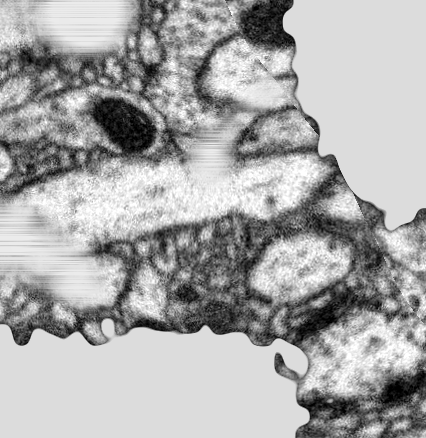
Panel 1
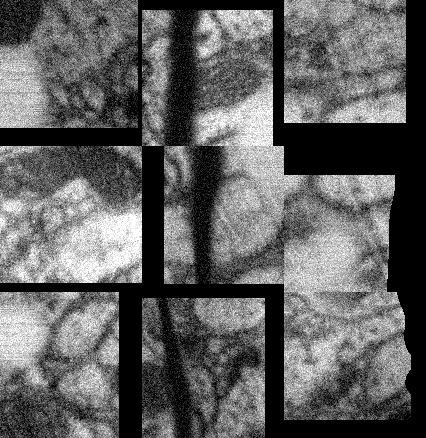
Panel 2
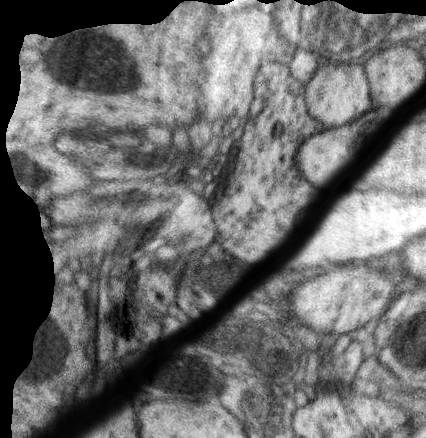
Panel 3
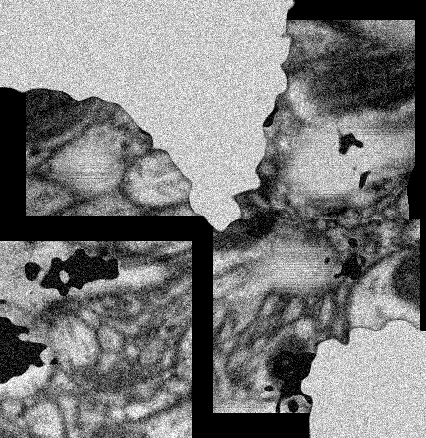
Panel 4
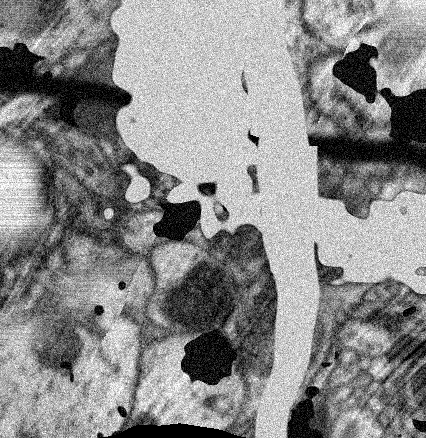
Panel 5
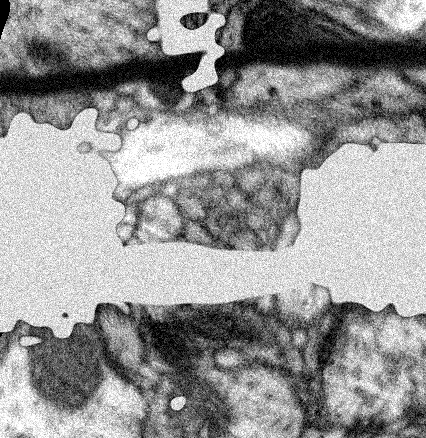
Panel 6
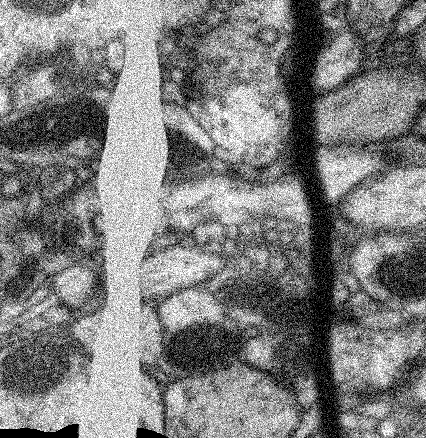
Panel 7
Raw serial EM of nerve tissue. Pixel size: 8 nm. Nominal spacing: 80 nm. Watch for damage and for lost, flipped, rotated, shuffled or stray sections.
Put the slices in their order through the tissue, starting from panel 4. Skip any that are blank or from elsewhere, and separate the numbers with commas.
4, 6, 1, 2, 7, 3, 5

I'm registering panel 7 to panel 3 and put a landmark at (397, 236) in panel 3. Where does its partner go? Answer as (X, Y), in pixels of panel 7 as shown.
(358, 181)

